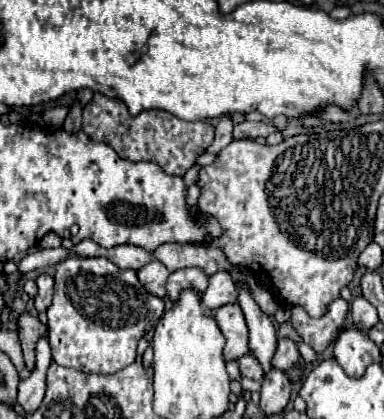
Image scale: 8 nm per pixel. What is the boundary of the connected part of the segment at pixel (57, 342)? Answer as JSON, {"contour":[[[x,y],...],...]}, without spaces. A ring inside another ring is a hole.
{"contour":[[[68,257],[64,261],[60,261],[56,265],[56,273],[54,273],[54,279],[56,279],[56,285],[54,285],[54,301],[52,305],[48,307],[46,315],[48,315],[48,334],[49,343],[52,349],[52,359],[58,363],[58,365],[64,365],[64,367],[74,367],[78,371],[84,371],[84,373],[116,373],[120,369],[124,369],[126,365],[130,365],[134,359],[136,359],[136,343],[148,333],[154,329],[154,325],[158,323],[160,315],[164,313],[164,299],[148,293],[140,283],[138,283],[138,277],[136,277],[136,271],[128,269],[128,271],[122,271],[118,269],[114,263],[110,263],[108,259],[104,257]]]}

